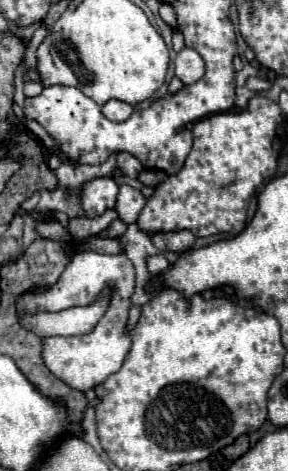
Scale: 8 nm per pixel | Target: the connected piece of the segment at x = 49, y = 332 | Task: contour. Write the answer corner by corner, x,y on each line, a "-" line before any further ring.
108,290
90,306
70,308
64,312
42,312
36,316
20,318
20,324
40,338
44,336
76,336
88,334
108,308

